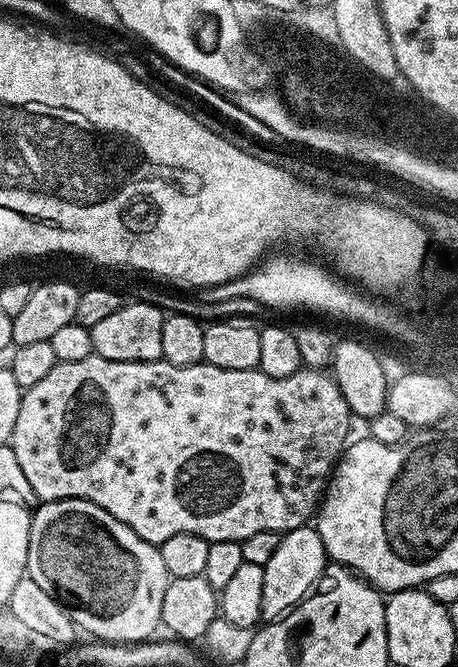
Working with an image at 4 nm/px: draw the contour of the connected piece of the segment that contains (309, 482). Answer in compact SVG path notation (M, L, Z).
M93 354L82 358L82 362L57 362L54 370L42 378L42 382L23 389L10 443L37 501L94 502L94 506L102 506L106 514L114 514L118 522L130 526L134 534L157 546L166 542L166 538L174 538L174 534L198 534L209 542L239 542L250 538L250 534L262 534L262 530L283 534L295 528L303 528L315 517L336 461L349 443L348 420L350 413L346 398L342 398L342 390L324 370L302 366L290 374L290 378L270 378L270 374L259 368L222 370L203 362L194 366L174 366L162 358L150 362L114 362L110 358Z

